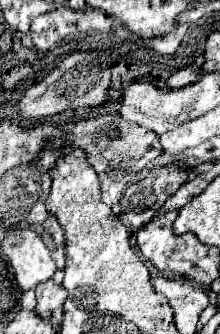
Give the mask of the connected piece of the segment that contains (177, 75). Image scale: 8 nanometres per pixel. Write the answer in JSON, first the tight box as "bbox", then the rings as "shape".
{"bbox":[167,65,200,88],"shape":[[[189,65],[174,72],[167,81],[170,88],[181,88],[194,83],[200,75],[199,68]]]}

